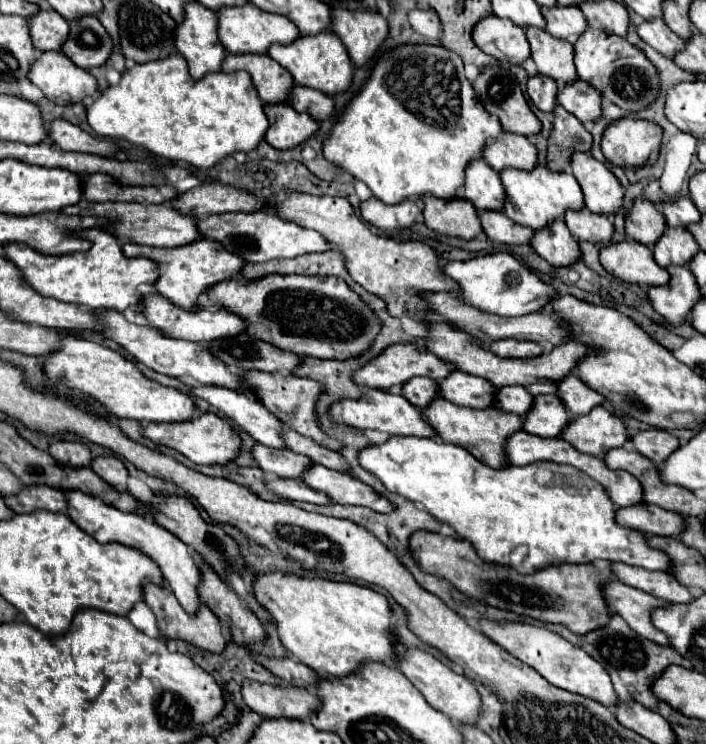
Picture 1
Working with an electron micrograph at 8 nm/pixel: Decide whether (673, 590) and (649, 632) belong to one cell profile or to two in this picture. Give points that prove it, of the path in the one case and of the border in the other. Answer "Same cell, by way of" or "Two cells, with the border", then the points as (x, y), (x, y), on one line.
Two cells, with the border (613, 579), (620, 580), (620, 582), (642, 590), (642, 592), (651, 594), (656, 598), (661, 598), (669, 602), (669, 604)

